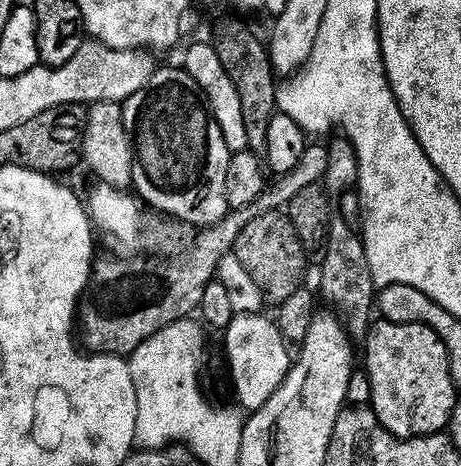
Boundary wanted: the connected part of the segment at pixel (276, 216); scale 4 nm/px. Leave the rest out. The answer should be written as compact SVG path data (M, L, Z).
M282 212L258 214L240 233L234 245L233 255L246 268L251 279L255 280L256 286L268 302L274 301L277 305L286 302L306 282L304 279L309 267L308 257L303 251L294 225Z

